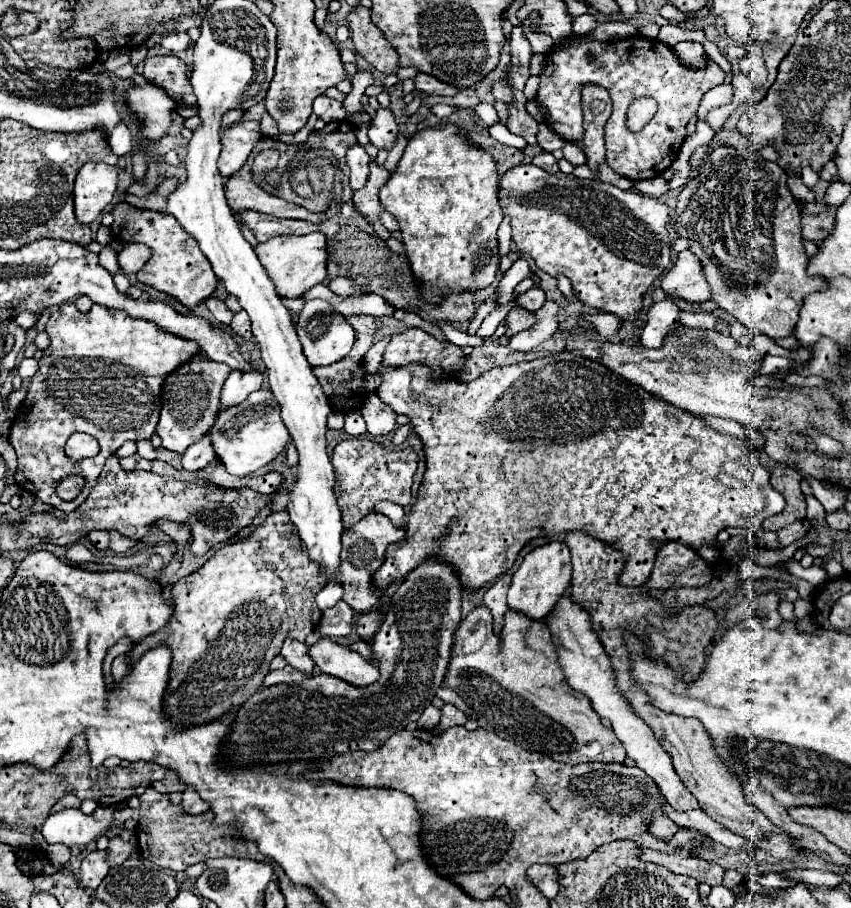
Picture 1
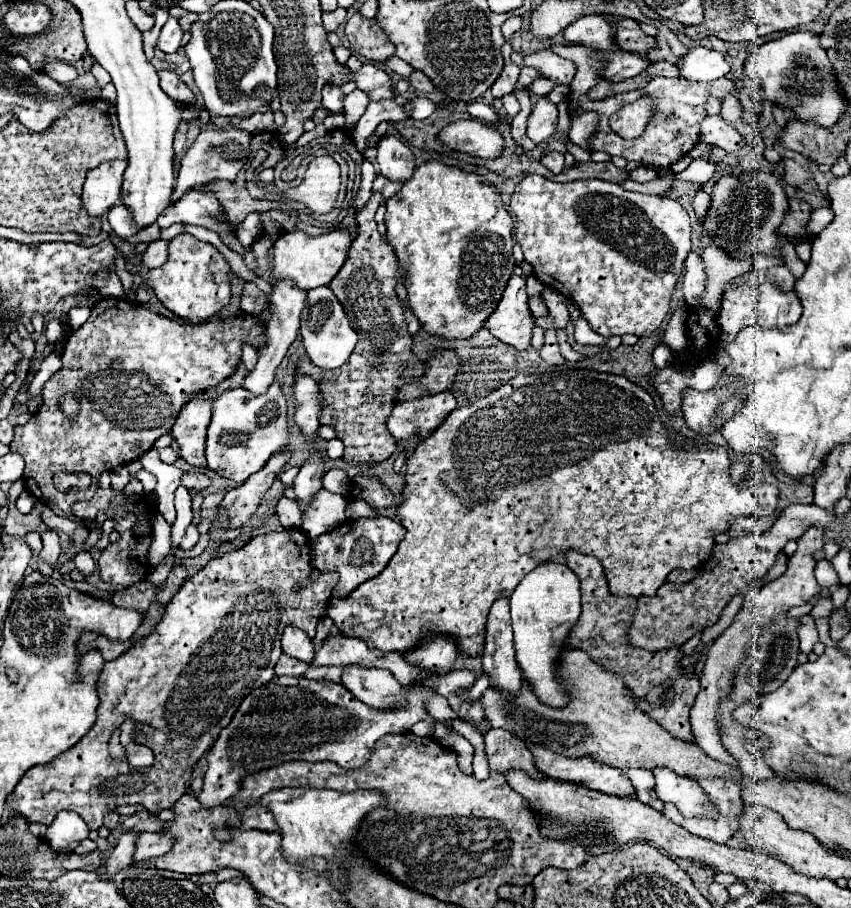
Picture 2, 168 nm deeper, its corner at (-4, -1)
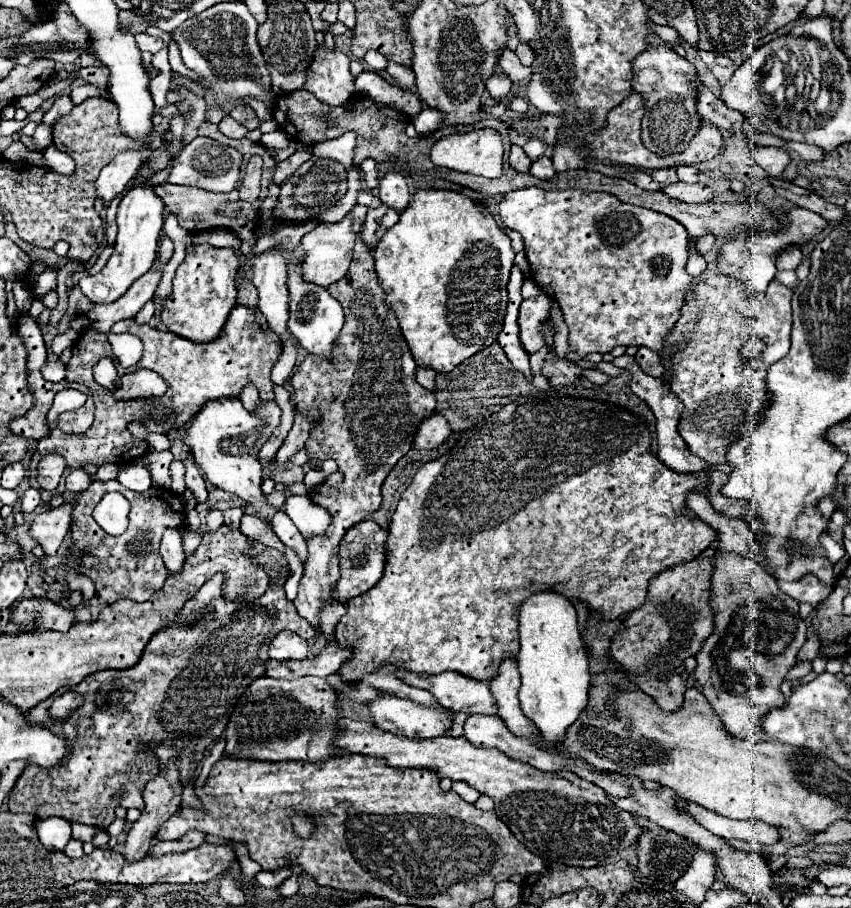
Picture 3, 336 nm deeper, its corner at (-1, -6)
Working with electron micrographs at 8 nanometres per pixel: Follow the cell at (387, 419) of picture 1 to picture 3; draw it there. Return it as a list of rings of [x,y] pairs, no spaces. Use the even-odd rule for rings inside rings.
[[[435,412],[435,414],[429,416],[429,420],[425,420],[425,424],[419,428],[417,440],[415,440],[415,448],[437,450],[449,436],[451,436],[451,426],[447,424],[447,420],[445,420],[441,414]]]

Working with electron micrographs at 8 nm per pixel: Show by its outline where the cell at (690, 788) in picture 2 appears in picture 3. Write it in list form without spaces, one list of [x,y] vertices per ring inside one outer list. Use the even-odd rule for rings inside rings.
[[[687,804],[685,810],[711,834],[725,840],[743,840],[743,842],[749,842],[753,848],[761,848],[761,846],[771,846],[781,838],[779,828],[769,826],[765,822],[731,820],[725,816],[717,816],[715,812],[709,812],[697,804]]]

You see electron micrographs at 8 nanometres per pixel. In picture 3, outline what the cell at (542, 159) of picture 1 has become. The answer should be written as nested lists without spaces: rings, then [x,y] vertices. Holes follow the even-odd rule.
[[[541,156],[541,158],[537,158],[535,162],[533,162],[533,166],[531,166],[531,174],[535,176],[535,178],[539,178],[539,180],[549,180],[555,172],[553,172],[553,166],[551,166],[551,160],[547,158],[547,156]]]

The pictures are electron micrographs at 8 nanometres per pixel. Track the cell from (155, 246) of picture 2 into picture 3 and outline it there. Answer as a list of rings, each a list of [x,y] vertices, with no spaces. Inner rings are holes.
[[[163,236],[161,238],[161,244],[159,244],[159,260],[163,264],[167,264],[171,256],[173,256],[173,242],[171,242],[169,236]]]

